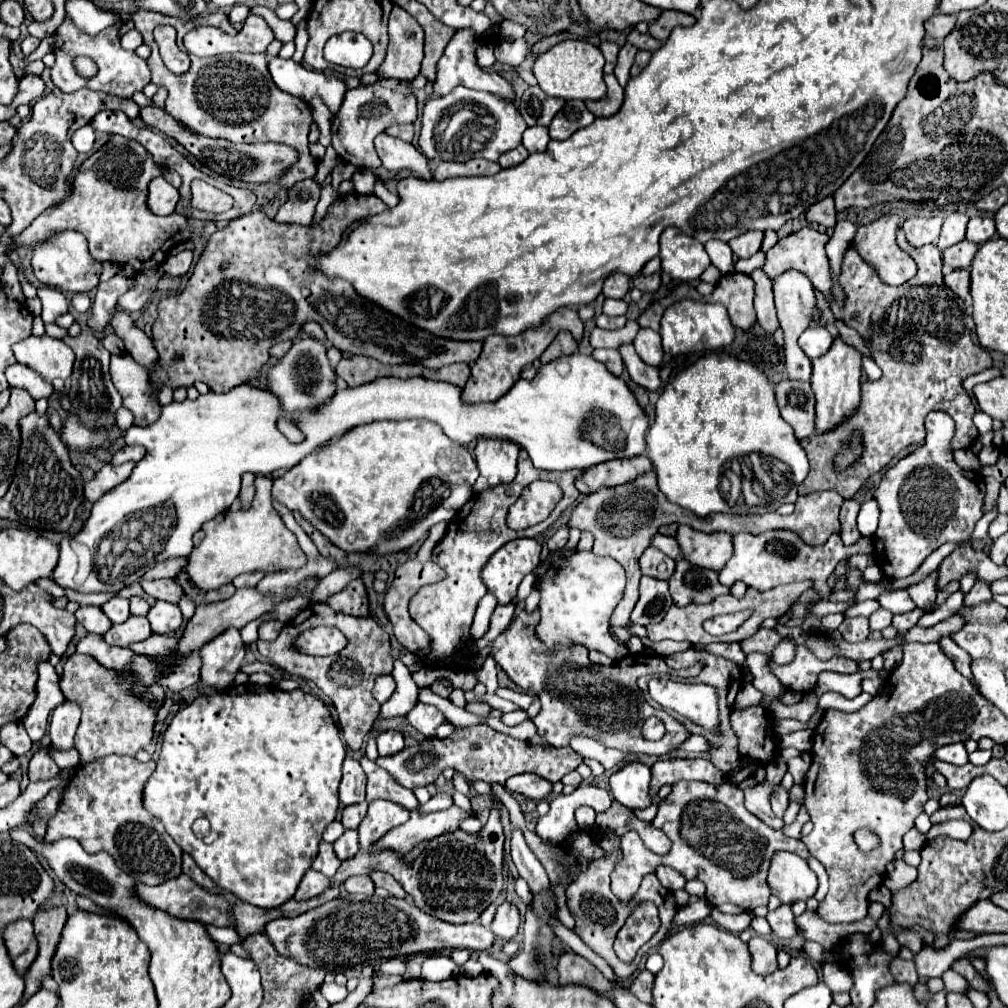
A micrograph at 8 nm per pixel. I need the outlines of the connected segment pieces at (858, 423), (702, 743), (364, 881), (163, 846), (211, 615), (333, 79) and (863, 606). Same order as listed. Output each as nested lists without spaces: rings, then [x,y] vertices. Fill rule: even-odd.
[[[802,227],[798,233],[780,239],[766,253],[762,267],[766,275],[774,279],[788,269],[798,269],[808,275],[812,285],[826,295],[836,319],[844,321],[864,337],[872,359],[882,369],[882,377],[878,381],[862,383],[860,409],[846,423],[824,435],[814,435],[800,441],[810,461],[810,473],[798,489],[800,495],[832,489],[844,499],[852,499],[862,489],[862,485],[874,473],[884,469],[902,449],[924,443],[924,417],[934,409],[946,411],[956,421],[956,435],[952,439],[954,449],[968,449],[978,439],[978,429],[972,423],[977,407],[962,381],[970,375],[990,369],[992,357],[986,349],[972,343],[972,317],[966,313],[964,301],[956,297],[956,293],[952,293],[942,279],[940,249],[936,245],[912,247],[904,239],[902,227],[896,239],[898,245],[908,255],[912,255],[918,265],[914,279],[900,287],[888,287],[878,279],[874,269],[868,267],[860,255],[856,255],[854,249],[848,249],[840,275],[840,283],[848,297],[844,309],[838,309],[830,301],[832,283],[828,273],[828,257],[824,253],[824,243],[828,241],[826,233]],[[856,309],[858,321],[868,319],[866,329],[860,329],[860,323],[856,327]],[[854,433],[860,433],[862,441],[860,459],[856,459],[852,467],[846,467],[846,471],[836,471],[836,463],[832,463],[832,459],[836,459],[836,451],[840,451],[840,447],[844,447],[844,443],[848,443]]]
[[[691,735],[682,745],[681,749],[690,752],[708,752],[711,749],[709,742],[701,735]]]
[[[354,875],[344,881],[344,889],[348,893],[360,893],[360,895],[372,895],[374,893],[374,883],[370,881],[368,875]]]
[[[122,755],[78,765],[66,787],[60,811],[48,821],[44,841],[74,837],[88,853],[106,851],[124,873],[144,885],[160,885],[182,875],[182,849],[166,833],[164,825],[142,807],[142,789],[154,767],[154,761],[140,763]]]
[[[238,589],[230,599],[226,601],[218,601],[218,603],[206,603],[206,605],[198,605],[194,617],[188,621],[182,637],[180,637],[180,643],[176,645],[176,653],[178,655],[188,655],[188,651],[200,651],[200,647],[204,647],[204,643],[212,641],[216,635],[224,633],[228,627],[236,627],[236,629],[242,629],[246,623],[258,619],[264,611],[270,611],[276,603],[280,603],[282,599],[286,597],[276,597],[272,599],[270,595],[268,597],[262,597],[256,589]]]
[[[272,57],[268,61],[270,75],[278,89],[284,93],[304,99],[310,103],[314,97],[322,99],[328,111],[334,115],[342,107],[342,99],[348,91],[346,83],[338,75],[326,75],[316,69],[308,69],[304,63],[296,63],[294,59],[282,59],[282,57]]]
[[[868,599],[868,601],[862,601],[862,603],[854,605],[854,607],[848,607],[843,614],[848,618],[856,617],[856,615],[870,617],[870,615],[872,615],[874,611],[878,611],[878,609],[880,609],[880,603],[874,601],[874,599]]]

